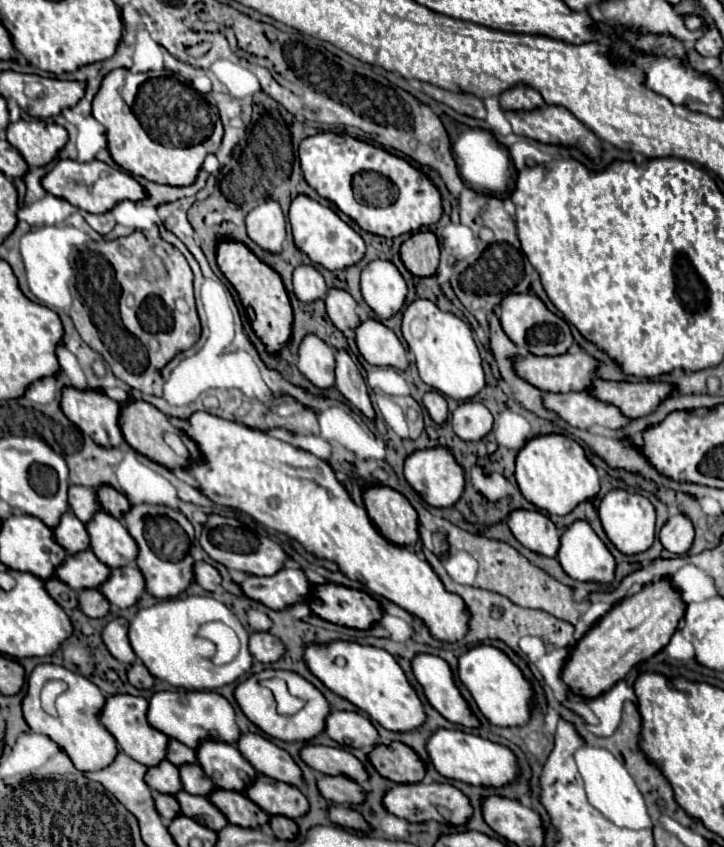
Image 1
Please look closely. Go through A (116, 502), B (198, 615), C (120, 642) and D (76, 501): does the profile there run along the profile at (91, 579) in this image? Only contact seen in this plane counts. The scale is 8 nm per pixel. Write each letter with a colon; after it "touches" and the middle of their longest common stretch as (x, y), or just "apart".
A: apart
B: apart
C: apart
D: apart

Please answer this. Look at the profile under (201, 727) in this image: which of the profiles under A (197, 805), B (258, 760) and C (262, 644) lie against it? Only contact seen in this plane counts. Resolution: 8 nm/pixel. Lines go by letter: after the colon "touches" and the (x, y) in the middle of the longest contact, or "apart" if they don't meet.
A: apart
B: touches (237, 738)
C: apart

